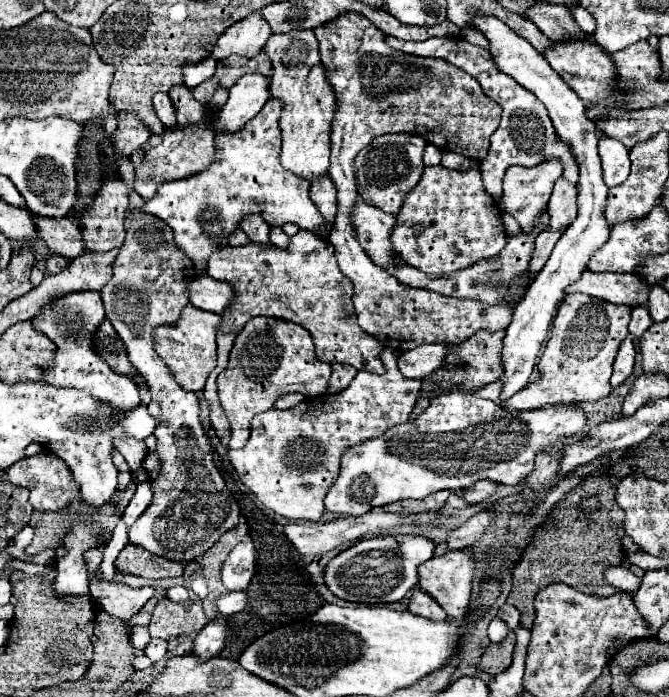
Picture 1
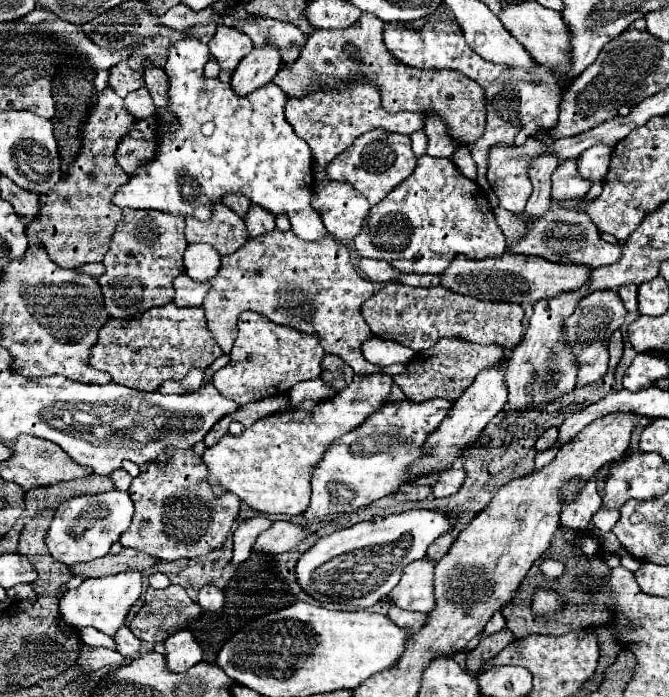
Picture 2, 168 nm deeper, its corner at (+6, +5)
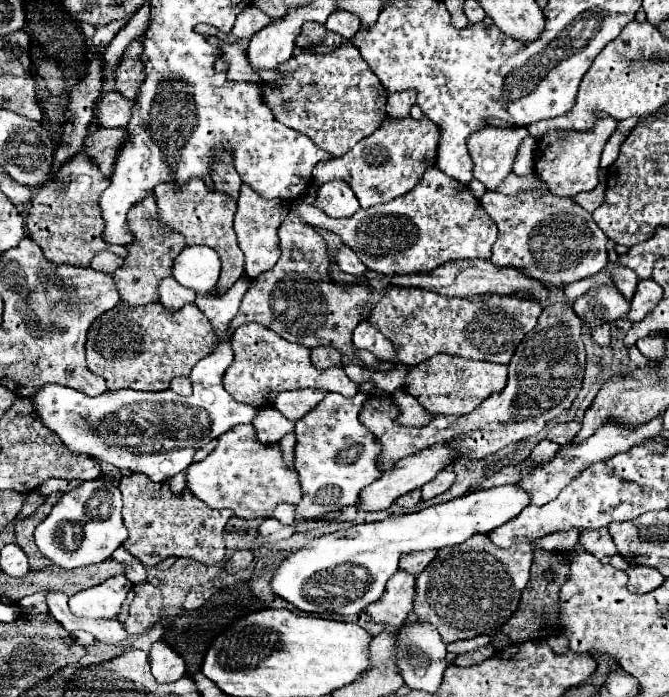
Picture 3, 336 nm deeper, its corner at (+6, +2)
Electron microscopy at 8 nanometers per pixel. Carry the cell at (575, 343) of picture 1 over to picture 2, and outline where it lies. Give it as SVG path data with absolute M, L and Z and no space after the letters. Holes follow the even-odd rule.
M601 290L601 292L591 292L589 296L581 298L579 304L575 306L573 314L563 320L561 324L561 334L565 346L573 352L575 362L577 362L577 386L575 388L585 388L597 380L601 380L607 374L607 364L609 364L609 338L615 330L621 328L625 322L625 308L617 292L613 290Z

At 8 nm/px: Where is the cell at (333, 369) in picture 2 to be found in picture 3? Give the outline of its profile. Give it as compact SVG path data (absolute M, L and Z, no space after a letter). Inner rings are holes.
M331 345L315 347L315 349L311 349L311 363L317 369L329 369L333 365L341 365L341 353L337 349L333 349Z

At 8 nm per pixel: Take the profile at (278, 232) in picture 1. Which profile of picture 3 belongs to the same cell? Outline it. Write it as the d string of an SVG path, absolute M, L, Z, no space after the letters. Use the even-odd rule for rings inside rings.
M247 183L241 185L239 199L237 199L237 213L235 213L235 233L239 237L239 247L245 253L245 273L247 277L257 277L269 271L279 259L279 235L277 229L289 213L289 203L263 199L257 191L253 191Z

